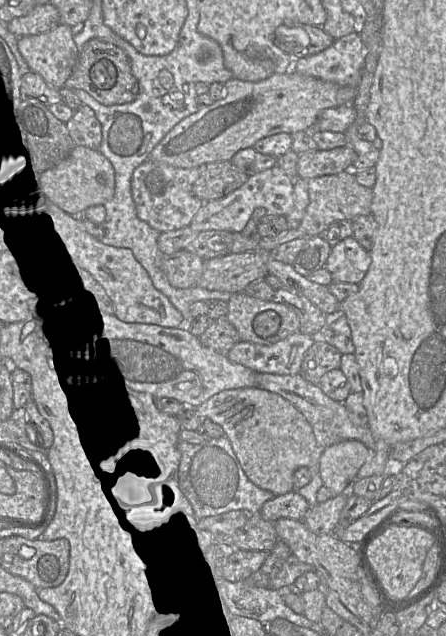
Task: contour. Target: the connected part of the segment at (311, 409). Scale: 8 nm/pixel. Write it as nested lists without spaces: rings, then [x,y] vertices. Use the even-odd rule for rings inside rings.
[[[256,373],[256,386],[280,395],[294,405],[311,425],[314,436],[322,448],[339,443],[343,440],[354,439],[365,444],[369,449],[375,449],[375,439],[367,426],[355,425],[349,416],[345,402],[338,402],[328,397],[319,385],[310,383],[301,375],[276,375]]]

